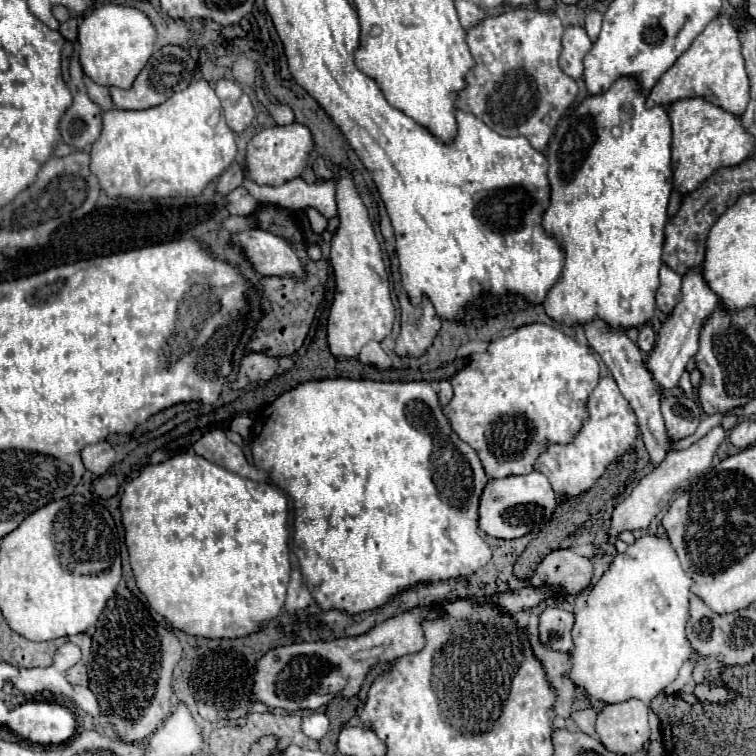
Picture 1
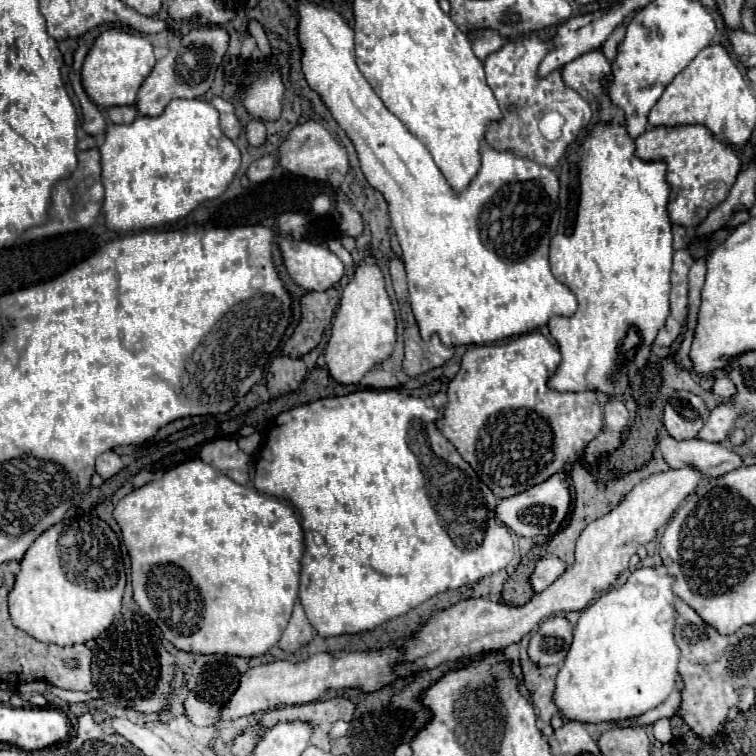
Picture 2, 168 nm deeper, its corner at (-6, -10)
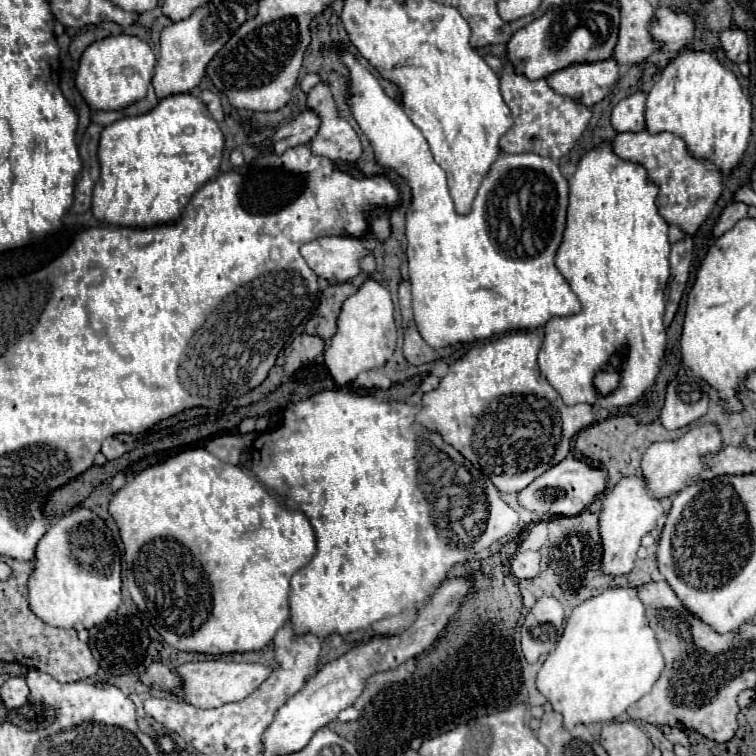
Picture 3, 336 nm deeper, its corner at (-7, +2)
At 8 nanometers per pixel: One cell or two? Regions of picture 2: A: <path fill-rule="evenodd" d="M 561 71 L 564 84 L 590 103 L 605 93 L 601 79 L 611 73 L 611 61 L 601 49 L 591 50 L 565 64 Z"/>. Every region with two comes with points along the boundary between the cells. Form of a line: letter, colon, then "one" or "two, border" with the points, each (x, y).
A: one

